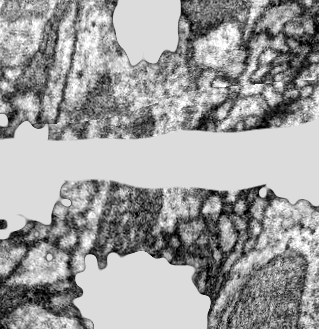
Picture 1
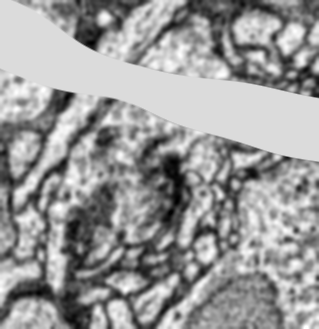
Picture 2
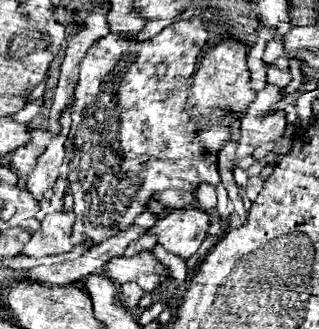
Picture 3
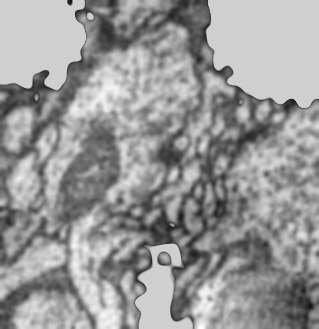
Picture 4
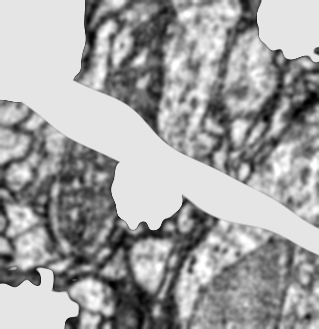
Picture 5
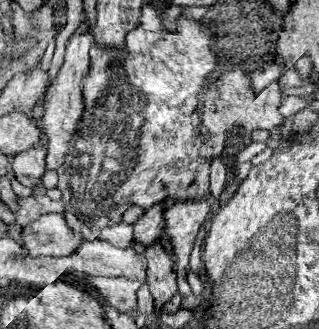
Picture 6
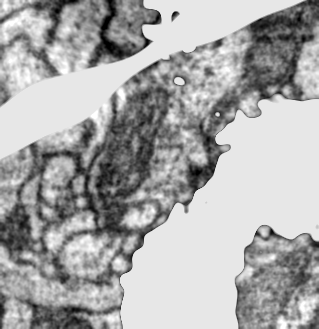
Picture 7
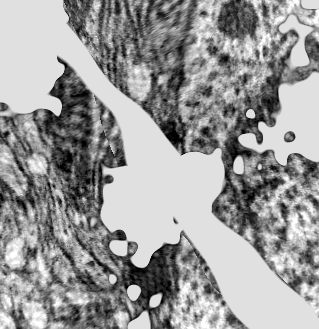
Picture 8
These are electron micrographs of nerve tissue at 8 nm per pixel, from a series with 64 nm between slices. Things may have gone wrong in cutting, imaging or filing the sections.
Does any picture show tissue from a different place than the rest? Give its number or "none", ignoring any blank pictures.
8

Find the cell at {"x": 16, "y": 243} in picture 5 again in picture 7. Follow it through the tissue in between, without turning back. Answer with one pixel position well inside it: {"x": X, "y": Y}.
{"x": 88, "y": 257}

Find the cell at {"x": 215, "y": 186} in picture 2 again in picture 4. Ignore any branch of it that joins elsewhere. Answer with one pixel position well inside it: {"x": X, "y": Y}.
{"x": 204, "y": 147}

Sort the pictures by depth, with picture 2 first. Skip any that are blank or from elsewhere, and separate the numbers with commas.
2, 4, 1, 3, 5, 6, 7

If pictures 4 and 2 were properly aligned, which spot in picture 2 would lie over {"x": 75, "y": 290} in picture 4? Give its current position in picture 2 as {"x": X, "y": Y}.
{"x": 54, "y": 305}

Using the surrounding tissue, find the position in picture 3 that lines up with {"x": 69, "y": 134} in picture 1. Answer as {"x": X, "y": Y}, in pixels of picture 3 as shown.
{"x": 46, "y": 160}

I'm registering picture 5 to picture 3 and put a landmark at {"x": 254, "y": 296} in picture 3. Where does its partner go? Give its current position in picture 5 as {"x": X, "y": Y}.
{"x": 223, "y": 321}

